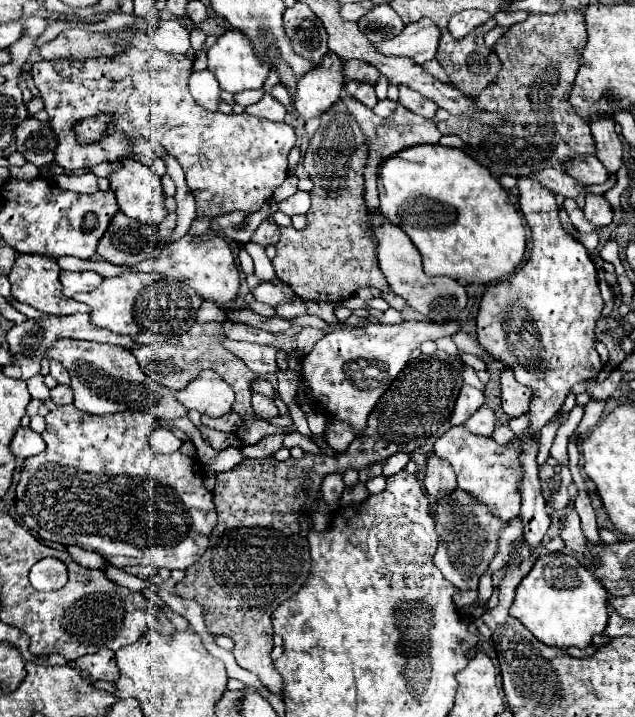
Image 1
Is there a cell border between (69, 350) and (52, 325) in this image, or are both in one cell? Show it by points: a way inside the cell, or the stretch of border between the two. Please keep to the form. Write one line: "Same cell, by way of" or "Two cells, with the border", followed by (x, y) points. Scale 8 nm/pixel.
Two cells, with the border (42, 375), (42, 363), (46, 351), (56, 341), (66, 338), (121, 345), (130, 349)

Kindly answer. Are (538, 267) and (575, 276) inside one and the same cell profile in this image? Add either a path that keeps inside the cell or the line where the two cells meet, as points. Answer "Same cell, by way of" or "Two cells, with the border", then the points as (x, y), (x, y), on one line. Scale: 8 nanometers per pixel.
Same cell, by way of (555, 272)

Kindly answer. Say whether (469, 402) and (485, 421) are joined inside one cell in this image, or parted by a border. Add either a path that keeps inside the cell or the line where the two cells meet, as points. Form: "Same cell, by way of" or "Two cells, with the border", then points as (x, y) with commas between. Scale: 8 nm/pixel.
Two cells, with the border (465, 425), (465, 422), (473, 414), (475, 414), (475, 412), (477, 412), (477, 410), (479, 410), (479, 408), (481, 408), (482, 405), (485, 404)

